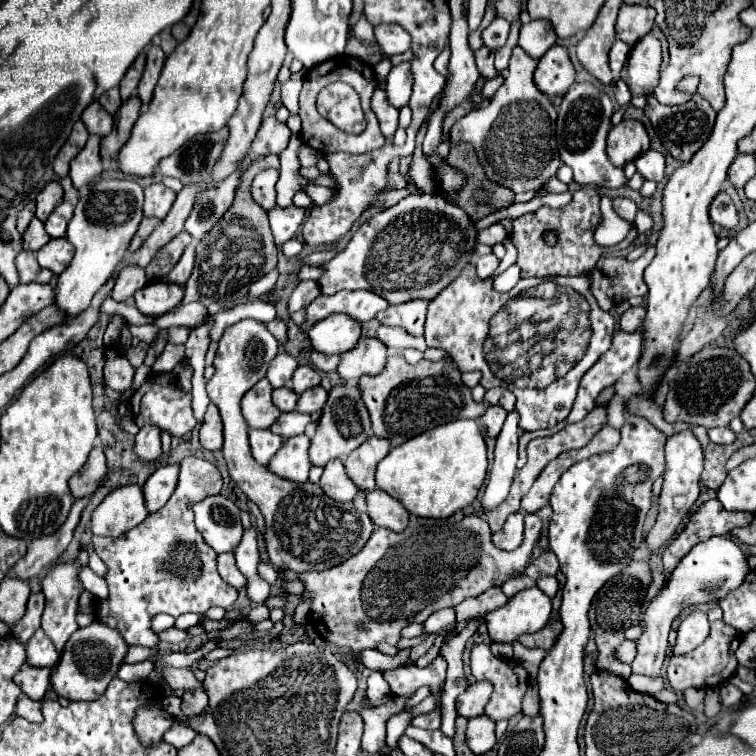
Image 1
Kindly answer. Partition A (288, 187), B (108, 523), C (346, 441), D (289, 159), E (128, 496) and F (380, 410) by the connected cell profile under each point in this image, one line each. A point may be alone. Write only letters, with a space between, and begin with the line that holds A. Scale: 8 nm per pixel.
A D
B E
C
F

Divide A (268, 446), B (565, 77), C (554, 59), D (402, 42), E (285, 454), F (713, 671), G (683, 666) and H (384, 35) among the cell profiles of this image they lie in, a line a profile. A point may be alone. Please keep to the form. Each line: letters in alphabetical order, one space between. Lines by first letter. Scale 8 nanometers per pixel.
A
B C
D H
E
F G

